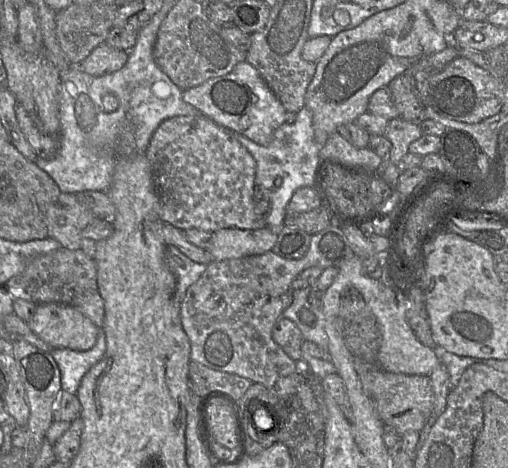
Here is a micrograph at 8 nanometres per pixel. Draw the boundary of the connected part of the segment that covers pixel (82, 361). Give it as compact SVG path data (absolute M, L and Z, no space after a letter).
M99 329L96 344L89 350L54 349L50 354L61 373L62 390L76 393L84 375L97 364L106 352L106 335Z

